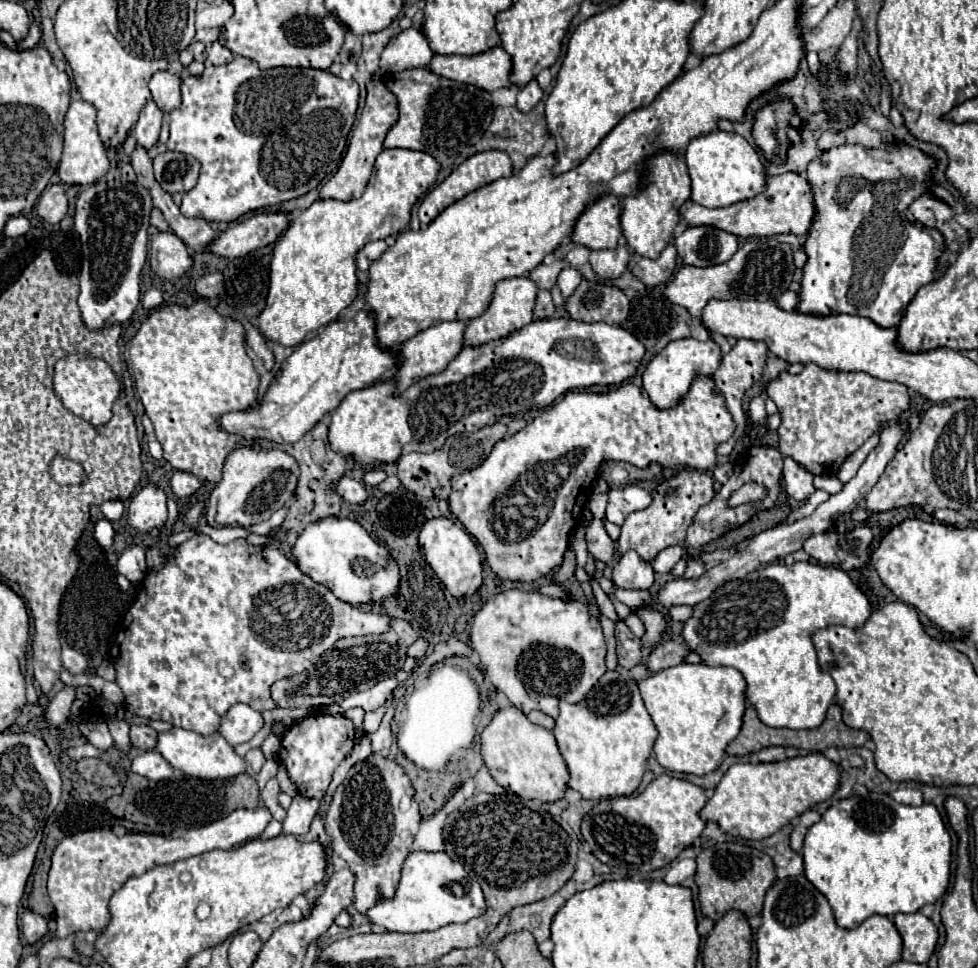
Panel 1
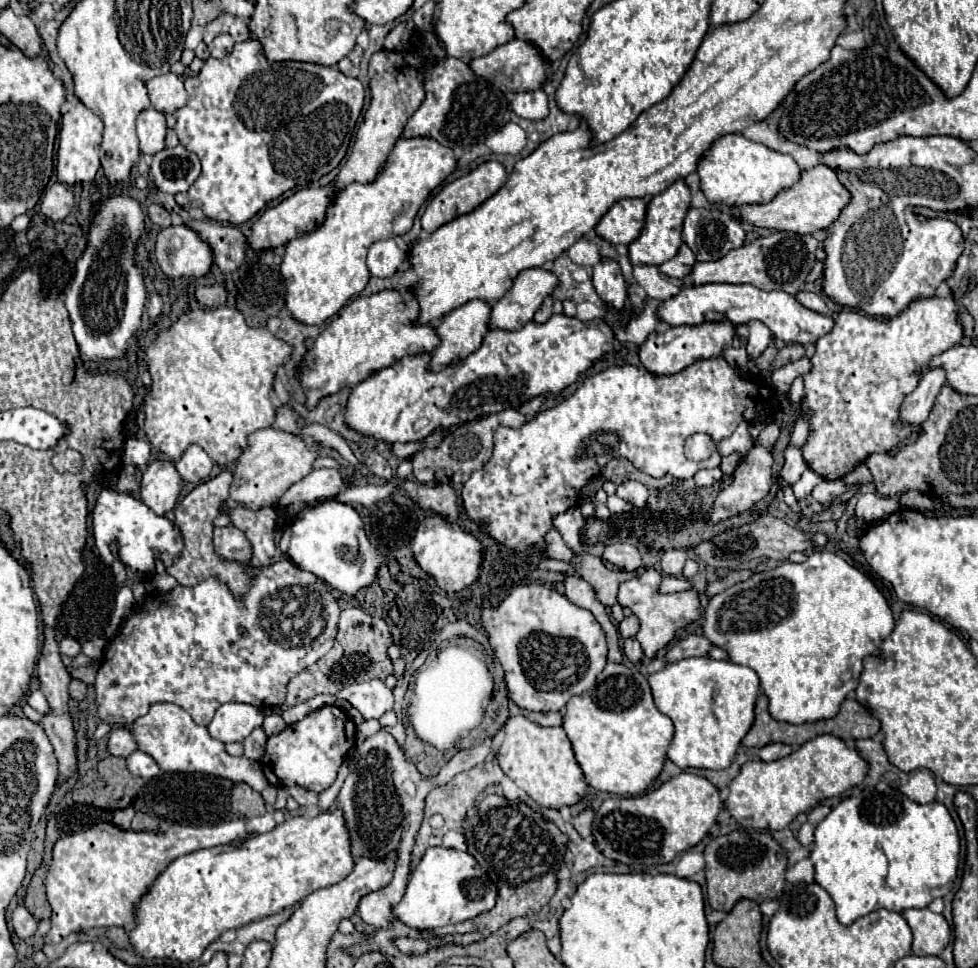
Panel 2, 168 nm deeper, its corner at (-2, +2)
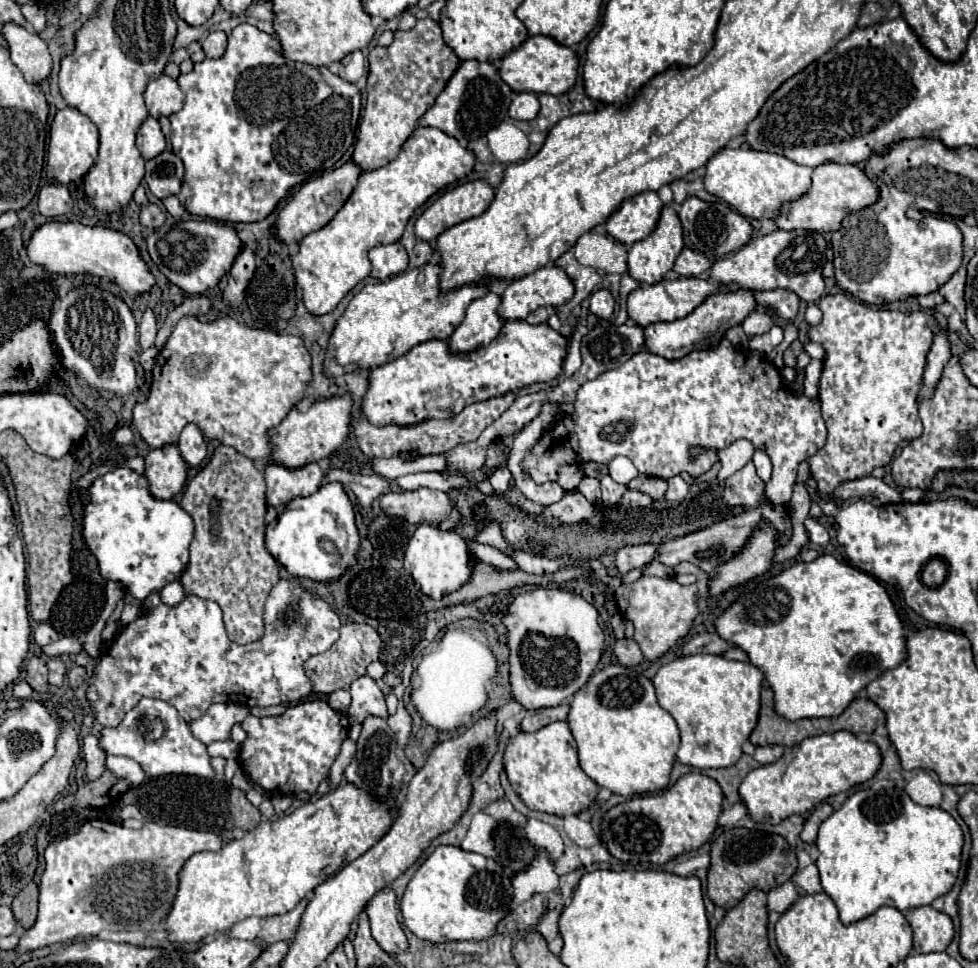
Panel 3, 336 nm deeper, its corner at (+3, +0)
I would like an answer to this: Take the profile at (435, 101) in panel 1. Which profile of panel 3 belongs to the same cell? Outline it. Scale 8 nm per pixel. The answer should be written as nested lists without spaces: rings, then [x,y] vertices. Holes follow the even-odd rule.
[[[464,60],[436,98],[434,106],[418,120],[418,124],[438,128],[460,142],[470,142],[484,136],[486,132],[490,132],[490,128],[496,128],[500,122],[506,120],[512,98],[514,92],[500,80],[494,64]]]

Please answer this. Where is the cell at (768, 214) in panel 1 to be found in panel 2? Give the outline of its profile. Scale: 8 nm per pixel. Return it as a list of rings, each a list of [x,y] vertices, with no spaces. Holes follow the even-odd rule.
[[[819,164],[811,170],[805,170],[801,174],[801,180],[779,192],[769,204],[753,204],[753,206],[741,206],[739,208],[739,218],[761,226],[761,228],[773,228],[773,230],[789,230],[797,234],[815,234],[819,230],[827,230],[841,214],[841,210],[849,204],[851,194],[849,190],[839,182],[837,170]]]

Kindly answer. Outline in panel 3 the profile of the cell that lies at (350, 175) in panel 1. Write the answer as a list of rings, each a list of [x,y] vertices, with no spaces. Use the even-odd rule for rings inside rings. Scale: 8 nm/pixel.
[[[424,18],[418,20],[412,30],[396,30],[390,46],[376,46],[370,50],[368,62],[366,108],[352,154],[352,162],[360,166],[362,172],[378,170],[398,156],[400,146],[414,132],[418,118],[430,108],[430,104],[434,104],[438,92],[442,92],[446,80],[460,64],[460,58],[444,44],[438,22]]]

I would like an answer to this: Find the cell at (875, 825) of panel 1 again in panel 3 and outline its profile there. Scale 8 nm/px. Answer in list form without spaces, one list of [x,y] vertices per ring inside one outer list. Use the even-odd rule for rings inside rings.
[[[864,788],[848,796],[842,808],[820,824],[816,838],[820,854],[816,866],[820,870],[822,890],[834,900],[840,912],[840,922],[852,924],[870,916],[882,906],[892,906],[904,912],[932,904],[932,900],[944,896],[956,882],[962,844],[962,830],[946,810],[918,806],[902,788]]]

